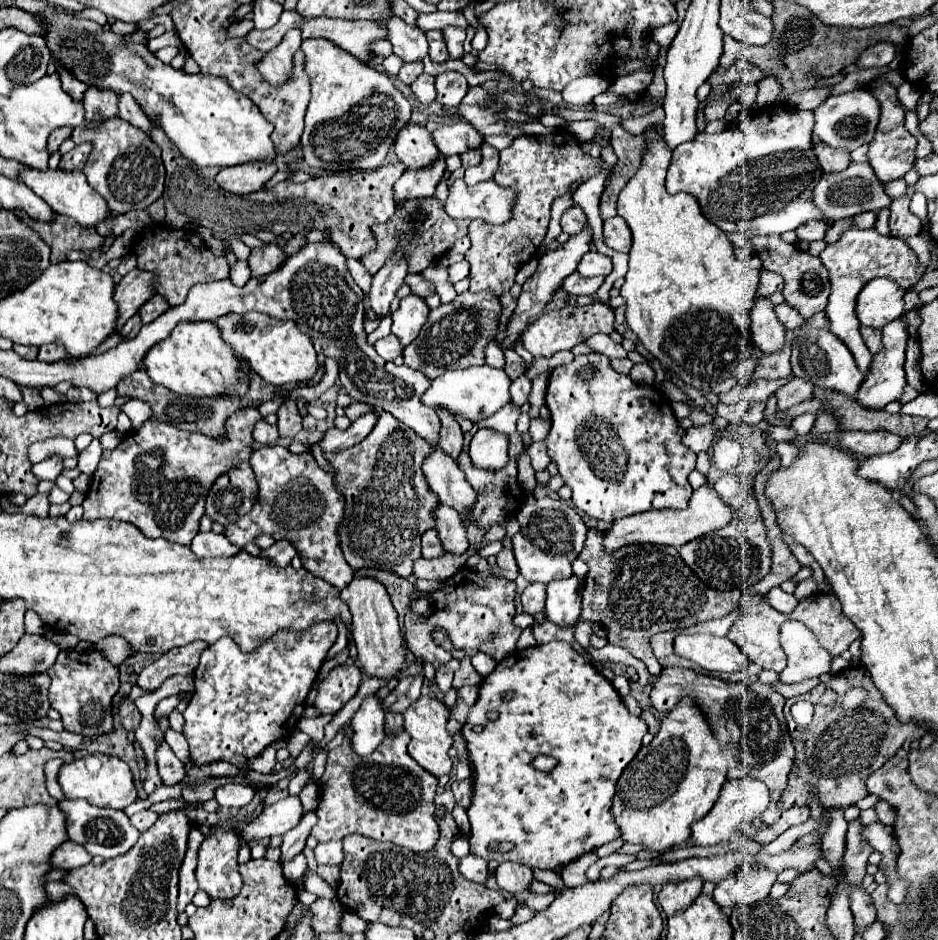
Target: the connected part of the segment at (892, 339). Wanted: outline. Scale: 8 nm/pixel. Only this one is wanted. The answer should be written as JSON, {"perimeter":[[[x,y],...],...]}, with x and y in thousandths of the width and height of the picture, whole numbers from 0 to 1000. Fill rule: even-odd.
{"perimeter":[[[953,340],[947,347],[942,347],[940,351],[940,366],[942,370],[938,374],[932,377],[930,387],[925,398],[921,400],[921,406],[917,409],[915,417],[913,417],[913,428],[917,428],[921,434],[925,436],[940,436],[945,430],[959,426],[962,415],[966,411],[966,400],[964,400],[964,374],[966,374],[966,362],[968,362],[968,353],[962,340]]]}

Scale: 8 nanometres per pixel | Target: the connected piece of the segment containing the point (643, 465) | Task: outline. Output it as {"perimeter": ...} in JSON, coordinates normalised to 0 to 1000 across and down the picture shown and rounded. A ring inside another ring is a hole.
{"perimeter":[[[625,377],[614,379],[608,387],[588,394],[582,413],[582,434],[586,436],[586,460],[582,464],[584,485],[595,496],[597,506],[610,521],[610,534],[614,540],[638,553],[659,553],[672,547],[704,543],[704,540],[731,540],[738,517],[733,513],[736,502],[742,498],[742,483],[727,472],[731,462],[725,455],[714,426],[697,411],[680,409],[672,398],[661,398],[650,389],[646,377]],[[631,387],[635,398],[631,404],[620,406],[614,394]]]}

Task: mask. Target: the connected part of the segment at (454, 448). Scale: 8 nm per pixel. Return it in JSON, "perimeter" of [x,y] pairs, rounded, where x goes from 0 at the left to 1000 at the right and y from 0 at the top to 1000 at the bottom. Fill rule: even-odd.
{"perimeter":[[[465,432],[463,434],[469,449],[471,449],[471,457],[469,457],[469,474],[473,481],[478,481],[484,489],[488,487],[490,479],[493,479],[493,457],[490,457],[490,451],[484,447],[484,443],[471,434],[471,432]]]}

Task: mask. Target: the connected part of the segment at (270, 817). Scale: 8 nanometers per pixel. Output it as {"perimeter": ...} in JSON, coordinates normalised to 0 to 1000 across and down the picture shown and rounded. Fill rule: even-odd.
{"perimeter":[[[305,847],[303,851],[296,851],[294,855],[281,857],[281,862],[269,872],[269,877],[258,881],[256,889],[260,896],[301,889],[313,879],[318,879],[322,868],[324,868],[324,860],[318,847]]]}

